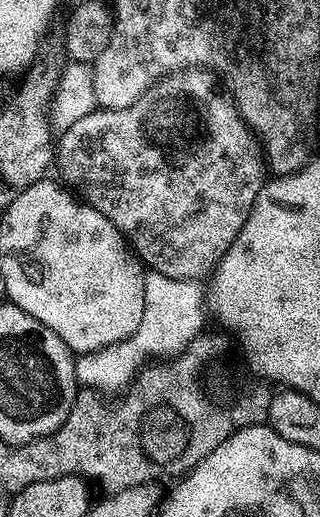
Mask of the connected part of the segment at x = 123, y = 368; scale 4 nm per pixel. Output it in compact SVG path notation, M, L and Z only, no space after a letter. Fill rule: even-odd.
M155 272L144 276L144 311L142 324L126 340L93 354L81 354L76 358L76 380L81 387L98 392L120 390L131 383L138 371L149 360L164 360L181 354L205 329L204 290L199 281L178 280Z

